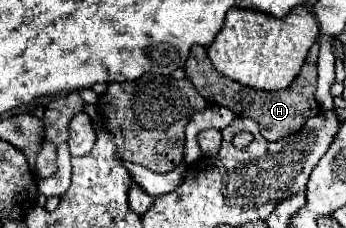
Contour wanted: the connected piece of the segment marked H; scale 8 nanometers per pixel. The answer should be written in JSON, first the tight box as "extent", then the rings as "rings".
{"extent":[184,41,320,141],"rings":[[[316,41],[312,45],[312,51],[308,53],[300,73],[296,75],[296,79],[292,81],[292,85],[288,89],[282,91],[258,91],[252,87],[244,87],[224,75],[220,75],[214,65],[210,63],[210,59],[206,57],[206,49],[204,47],[192,47],[188,61],[184,65],[186,71],[186,79],[192,81],[192,85],[196,85],[196,91],[210,103],[210,105],[218,105],[218,107],[228,107],[230,111],[234,111],[236,115],[242,117],[250,117],[256,119],[260,125],[260,133],[266,141],[278,141],[284,137],[290,137],[294,133],[298,133],[304,127],[304,121],[308,121],[308,117],[314,117],[316,113],[320,113],[320,105],[314,97],[316,91],[316,59],[318,59],[318,47],[320,43]]]}

